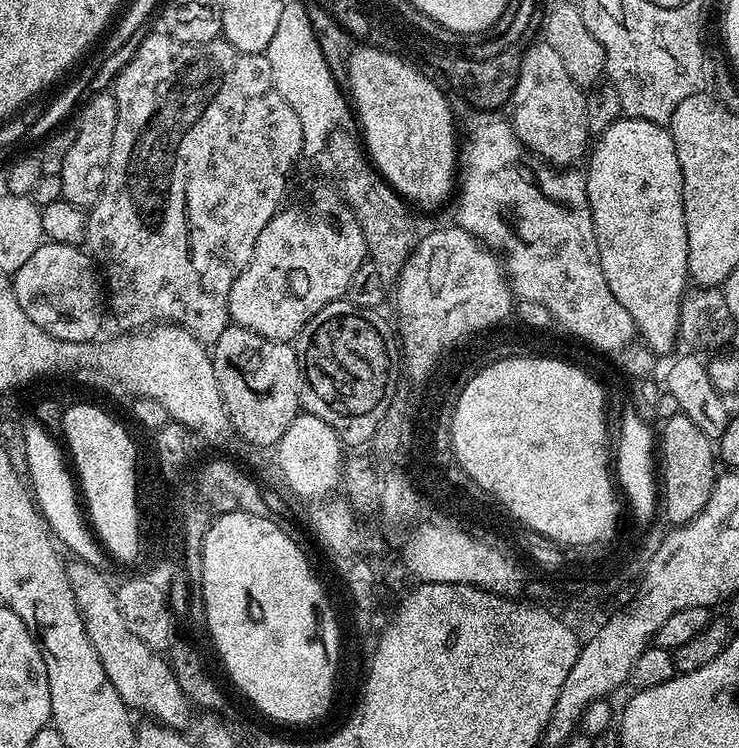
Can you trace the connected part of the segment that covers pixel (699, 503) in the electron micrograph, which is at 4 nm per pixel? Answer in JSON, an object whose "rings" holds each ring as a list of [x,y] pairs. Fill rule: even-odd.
{"rings":[[[683,414],[663,421],[661,432],[658,432],[658,460],[664,463],[664,476],[662,472],[662,512],[668,515],[669,525],[679,526],[688,524],[700,513],[702,506],[710,502],[710,490],[714,490],[718,472],[718,452],[714,447],[714,441],[708,437],[706,432],[698,430],[690,418]]]}

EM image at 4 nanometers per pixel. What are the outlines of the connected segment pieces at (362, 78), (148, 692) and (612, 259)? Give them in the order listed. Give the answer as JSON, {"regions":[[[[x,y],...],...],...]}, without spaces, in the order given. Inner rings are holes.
{"regions":[[[[361,47],[351,49],[346,82],[364,131],[363,147],[376,171],[409,205],[436,208],[453,195],[458,180],[458,136],[456,140],[452,108],[443,90],[423,76],[415,63],[383,47]]],[[[73,559],[67,565],[70,590],[74,590],[74,602],[78,606],[78,614],[82,618],[82,626],[86,626],[86,638],[90,638],[90,646],[94,646],[94,654],[102,662],[102,670],[106,670],[106,678],[118,690],[122,702],[129,708],[145,712],[145,717],[159,722],[166,728],[184,730],[192,720],[193,705],[186,694],[178,686],[178,679],[172,673],[169,661],[157,649],[152,648],[130,626],[126,626],[126,618],[122,618],[122,610],[118,610],[116,588],[103,575],[101,569],[88,565],[80,559]]],[[[633,116],[616,120],[605,132],[599,133],[597,140],[600,141],[597,144],[595,141],[586,160],[586,190],[594,218],[594,234],[598,238],[598,254],[602,258],[602,274],[606,274],[610,290],[614,290],[614,298],[626,306],[643,343],[653,352],[663,354],[678,344],[680,302],[690,284],[684,183],[682,166],[678,166],[678,150],[674,150],[674,138],[665,125]]]]}

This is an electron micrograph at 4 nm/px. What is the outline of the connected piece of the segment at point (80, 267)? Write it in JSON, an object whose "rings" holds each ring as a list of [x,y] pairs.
{"rings":[[[51,242],[41,244],[38,250],[34,250],[34,254],[30,254],[26,266],[14,274],[12,289],[16,291],[18,306],[26,310],[26,318],[30,318],[34,326],[42,326],[46,334],[79,344],[87,344],[99,337],[96,335],[100,332],[102,288],[93,261],[87,251],[77,245]]]}

